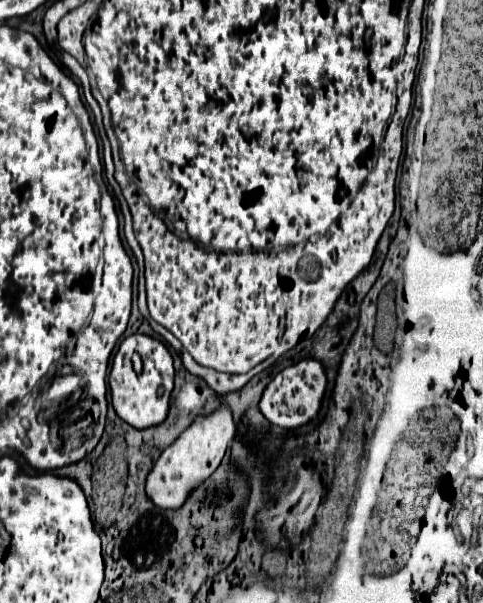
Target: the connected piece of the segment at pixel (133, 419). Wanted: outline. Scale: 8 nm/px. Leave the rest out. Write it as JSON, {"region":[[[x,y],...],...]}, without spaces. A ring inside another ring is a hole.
{"region":[[[131,334],[127,336],[115,358],[113,358],[113,366],[109,372],[109,386],[111,386],[111,400],[113,400],[113,408],[117,412],[119,418],[123,418],[127,424],[135,426],[135,428],[149,428],[149,426],[157,426],[165,420],[167,410],[169,410],[169,396],[173,390],[173,358],[167,350],[167,346],[151,336],[145,334]],[[139,352],[143,358],[143,370],[141,374],[137,374],[133,370],[133,360],[131,356]]]}

